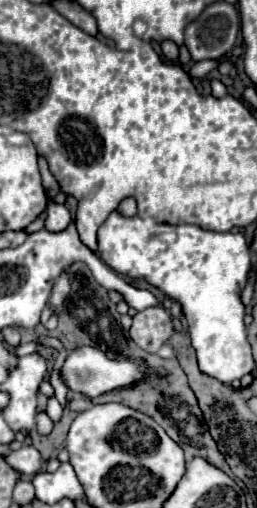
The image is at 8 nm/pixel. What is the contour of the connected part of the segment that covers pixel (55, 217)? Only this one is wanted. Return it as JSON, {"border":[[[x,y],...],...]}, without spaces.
{"border":[[[56,202],[48,204],[46,220],[44,220],[44,228],[48,232],[62,232],[70,222],[72,222],[72,216],[64,204],[56,204]]]}

